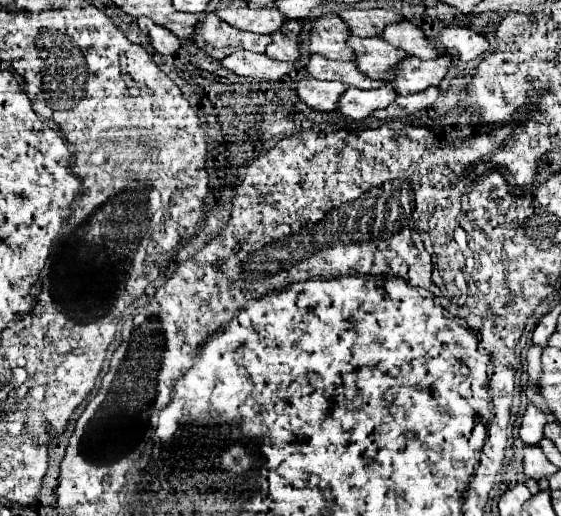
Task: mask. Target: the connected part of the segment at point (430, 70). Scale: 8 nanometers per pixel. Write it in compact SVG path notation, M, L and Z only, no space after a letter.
M442 55L438 59L422 61L418 57L406 57L402 65L396 69L396 79L392 81L396 85L396 91L400 95L410 95L428 89L430 85L440 85L440 81L446 77L448 69L452 65L450 55Z

